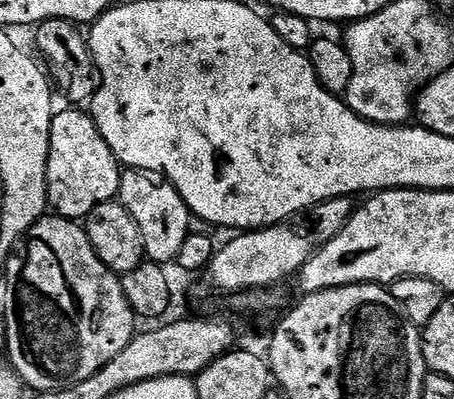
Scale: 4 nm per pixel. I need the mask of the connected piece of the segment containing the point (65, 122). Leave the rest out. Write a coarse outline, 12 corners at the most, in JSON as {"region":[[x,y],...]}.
{"region":[[58,109],[45,186],[62,218],[117,198],[122,167],[81,110]]}

